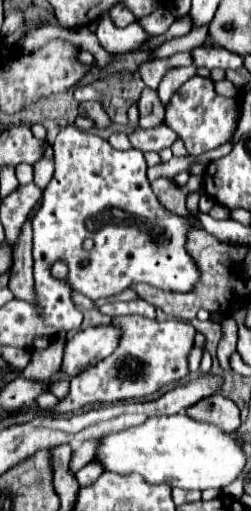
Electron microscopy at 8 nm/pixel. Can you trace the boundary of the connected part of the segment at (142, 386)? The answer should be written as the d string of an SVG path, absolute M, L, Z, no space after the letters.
M124 315L112 319L112 323L120 325L124 335L118 349L102 359L100 363L84 369L78 377L72 379L70 391L66 397L58 401L52 409L36 409L38 413L74 413L88 403L116 403L126 399L142 399L150 393L156 393L160 387L180 381L188 375L186 357L194 345L194 327L180 319L168 319L158 323L154 319L146 319L140 315Z

